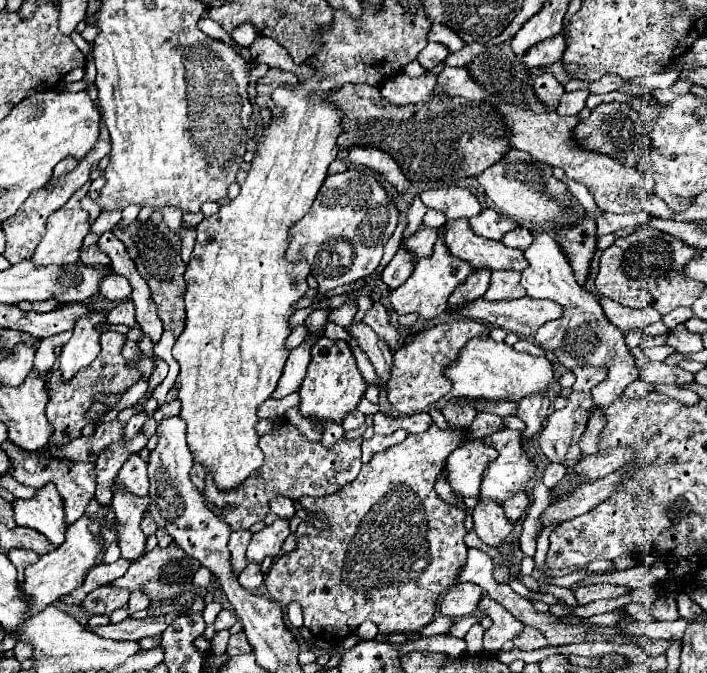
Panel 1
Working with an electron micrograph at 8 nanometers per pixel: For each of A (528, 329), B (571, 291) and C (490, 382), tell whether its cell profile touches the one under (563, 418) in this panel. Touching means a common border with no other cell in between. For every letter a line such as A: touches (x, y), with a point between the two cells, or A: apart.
A: apart
B: touches (592, 400)
C: apart

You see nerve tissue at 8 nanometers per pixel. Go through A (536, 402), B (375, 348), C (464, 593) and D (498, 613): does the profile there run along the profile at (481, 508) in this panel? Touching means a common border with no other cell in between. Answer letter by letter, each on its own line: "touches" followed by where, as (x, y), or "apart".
A: apart
B: apart
C: apart
D: apart

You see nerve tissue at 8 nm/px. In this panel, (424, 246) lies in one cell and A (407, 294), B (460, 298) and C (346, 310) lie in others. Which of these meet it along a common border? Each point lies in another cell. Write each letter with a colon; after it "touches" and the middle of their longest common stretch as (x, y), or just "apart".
A: touches (433, 248)
B: apart
C: apart

